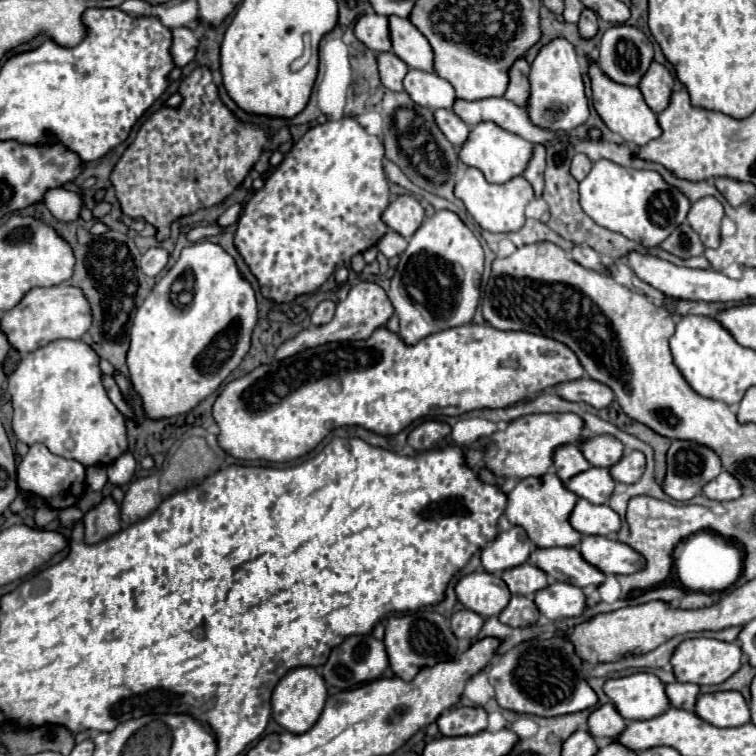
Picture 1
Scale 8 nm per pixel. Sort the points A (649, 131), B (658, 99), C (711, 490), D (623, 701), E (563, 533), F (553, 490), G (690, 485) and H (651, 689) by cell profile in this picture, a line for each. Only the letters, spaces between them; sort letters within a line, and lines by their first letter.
A
B
C
D H
E F
G

